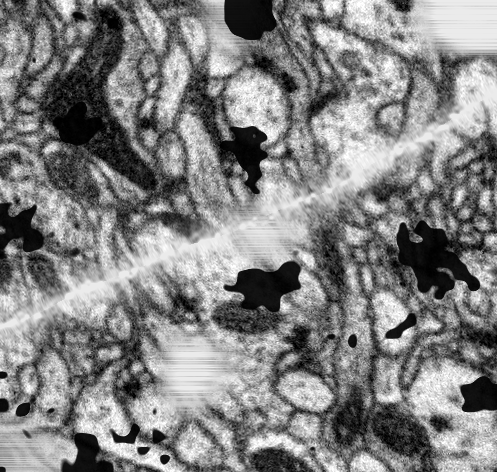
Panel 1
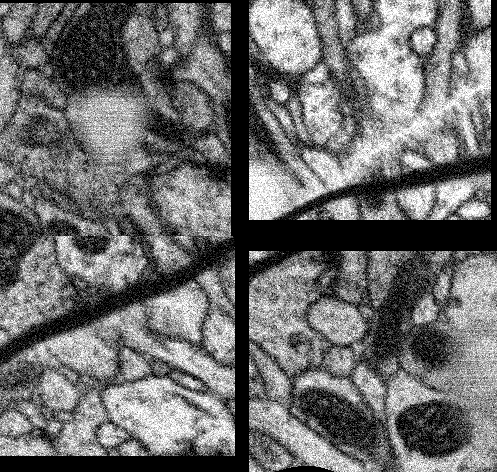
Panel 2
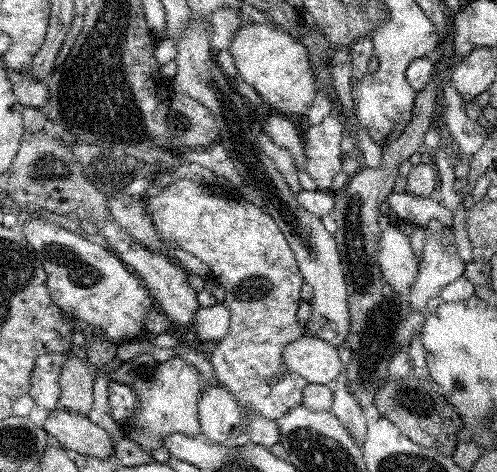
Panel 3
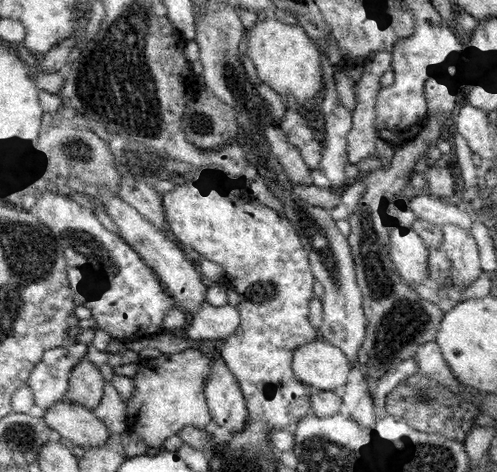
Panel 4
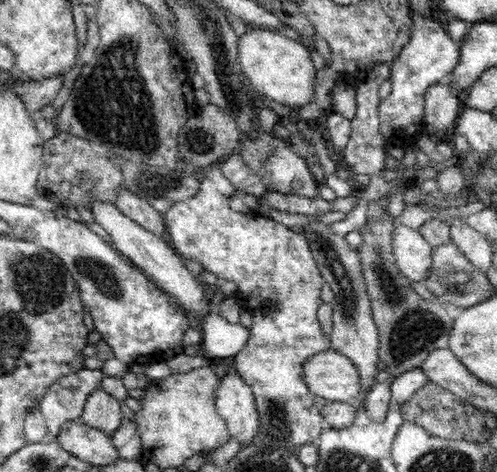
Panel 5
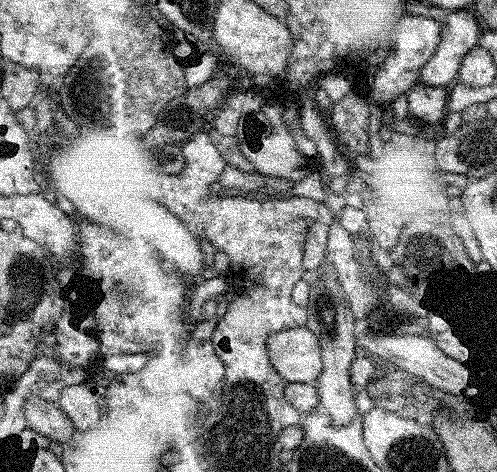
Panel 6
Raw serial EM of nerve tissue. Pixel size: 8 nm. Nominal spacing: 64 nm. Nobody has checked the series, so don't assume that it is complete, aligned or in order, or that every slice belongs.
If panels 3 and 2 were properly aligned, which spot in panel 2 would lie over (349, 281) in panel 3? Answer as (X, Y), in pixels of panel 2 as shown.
(364, 205)

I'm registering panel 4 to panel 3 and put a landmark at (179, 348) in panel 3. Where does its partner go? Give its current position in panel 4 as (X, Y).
(190, 342)

